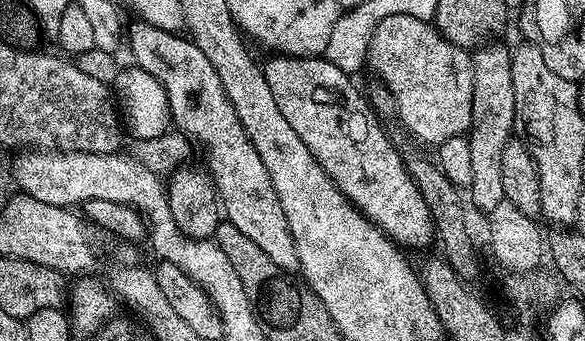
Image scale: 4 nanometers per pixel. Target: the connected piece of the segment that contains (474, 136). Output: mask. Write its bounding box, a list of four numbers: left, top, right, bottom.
[467,43,516,213]

